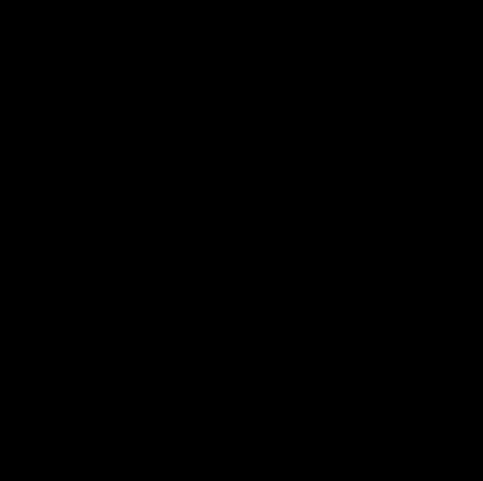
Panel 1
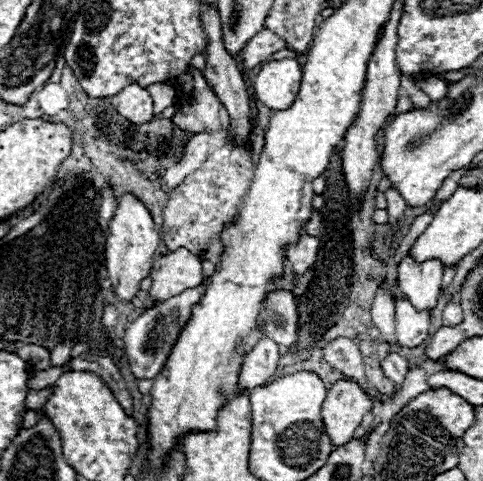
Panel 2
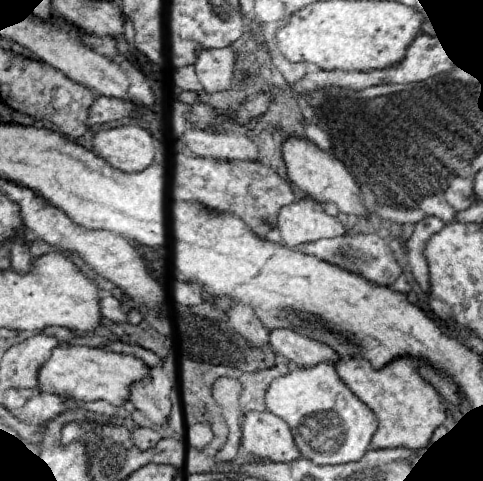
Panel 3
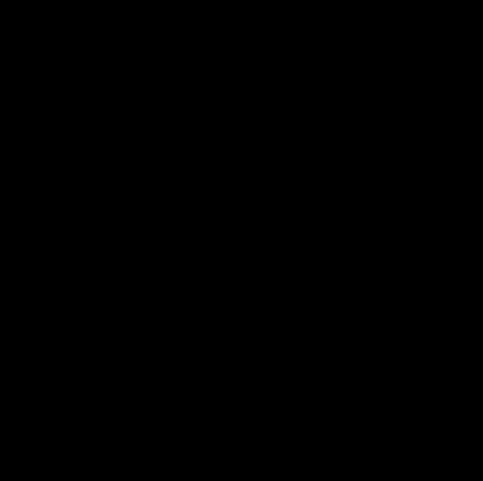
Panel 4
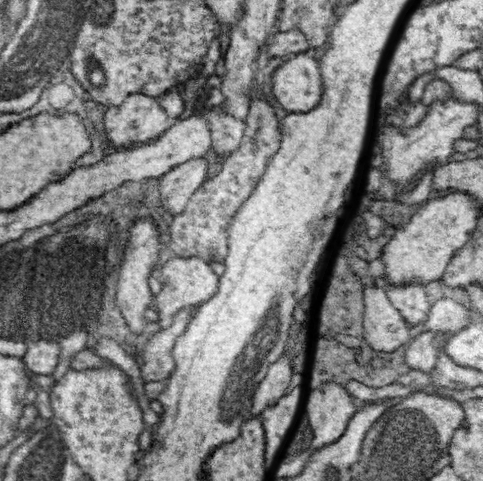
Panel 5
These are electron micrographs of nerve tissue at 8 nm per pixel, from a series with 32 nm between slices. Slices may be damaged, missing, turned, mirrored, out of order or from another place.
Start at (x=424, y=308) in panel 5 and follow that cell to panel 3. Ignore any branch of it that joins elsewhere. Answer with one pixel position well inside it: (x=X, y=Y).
(x=152, y=397)

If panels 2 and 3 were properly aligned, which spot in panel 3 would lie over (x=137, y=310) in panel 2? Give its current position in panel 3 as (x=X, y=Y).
(x=354, y=225)

